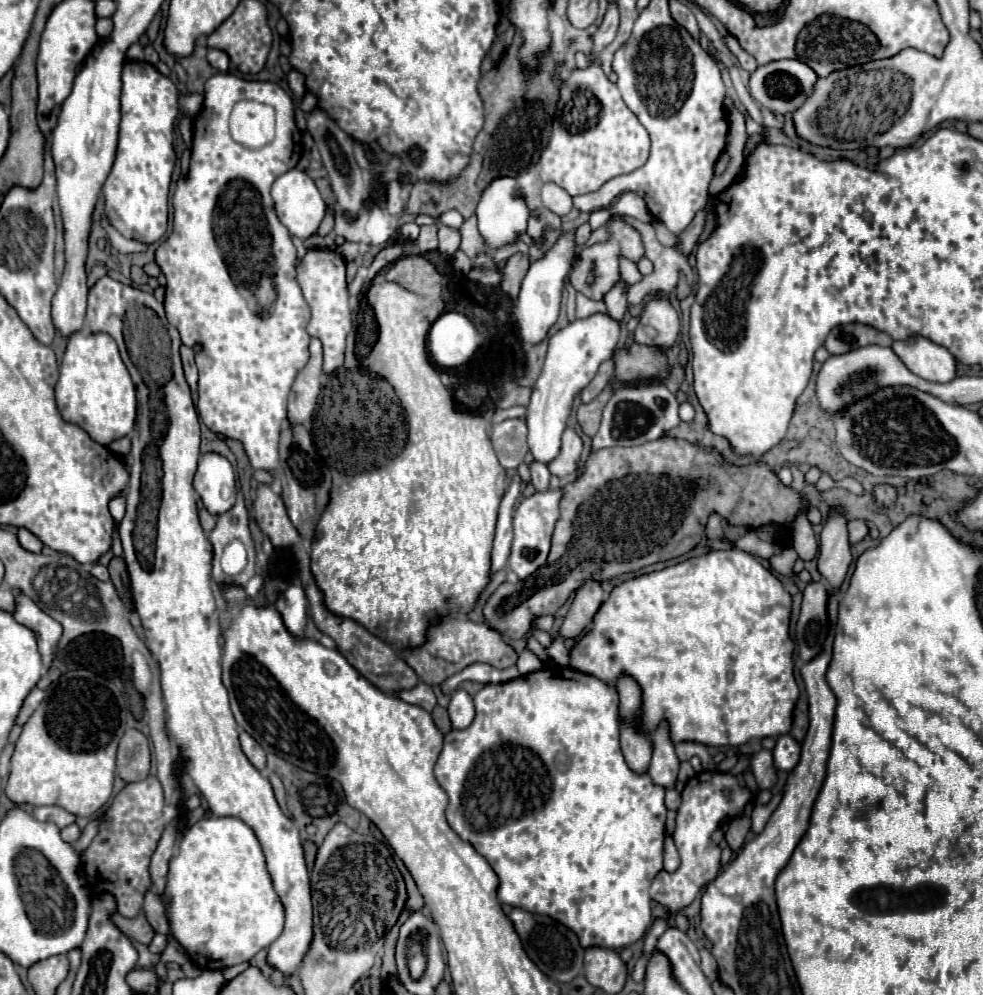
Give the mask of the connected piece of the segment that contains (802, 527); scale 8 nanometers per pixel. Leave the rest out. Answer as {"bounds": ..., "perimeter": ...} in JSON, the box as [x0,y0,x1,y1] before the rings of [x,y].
{"bounds":[791,511,817,561],"perimeter":[[[799,511],[797,517],[793,519],[791,523],[791,537],[793,537],[793,545],[795,545],[795,551],[799,553],[799,557],[803,561],[811,561],[817,557],[817,539],[815,539],[815,533],[811,529],[811,523],[807,519],[807,511]]]}

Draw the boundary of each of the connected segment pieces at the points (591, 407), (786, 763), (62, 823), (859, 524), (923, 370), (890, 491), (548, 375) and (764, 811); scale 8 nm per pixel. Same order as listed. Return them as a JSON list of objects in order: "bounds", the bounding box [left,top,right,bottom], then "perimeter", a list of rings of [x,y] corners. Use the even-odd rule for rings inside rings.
[{"bounds":[577,387,611,437],"perimeter":[[[605,387],[591,403],[587,405],[581,405],[579,411],[577,411],[577,419],[579,419],[579,425],[583,427],[583,431],[593,437],[597,431],[599,431],[599,423],[601,423],[601,413],[603,413],[603,407],[607,405],[611,397],[611,389]]]},{"bounds":[773,735,801,771],"perimeter":[[[781,735],[773,749],[773,761],[779,771],[793,771],[801,757],[801,745],[791,735]]]},{"bounds":[33,807,75,829],"perimeter":[[[35,807],[33,809],[33,815],[39,819],[39,821],[51,821],[55,825],[59,825],[61,829],[75,823],[75,815],[65,811],[63,807]]]},{"bounds":[847,519,869,543],"perimeter":[[[853,519],[853,521],[849,521],[847,529],[849,529],[849,541],[851,543],[859,543],[863,537],[869,535],[869,525],[867,525],[865,519]]]},{"bounds":[893,337,957,383],"perimeter":[[[911,337],[907,341],[895,341],[893,351],[907,365],[907,369],[931,383],[951,383],[957,379],[957,361],[941,345],[923,339]]]},{"bounds":[873,485,895,507],"perimeter":[[[877,485],[875,491],[873,491],[873,495],[875,495],[875,501],[877,501],[879,505],[891,507],[891,505],[895,503],[895,489],[889,487],[889,485]]]},{"bounds":[527,315,621,465],"perimeter":[[[591,315],[587,319],[575,319],[565,329],[555,333],[549,339],[549,351],[543,365],[543,371],[533,387],[531,403],[527,407],[527,427],[529,427],[529,451],[535,461],[547,465],[551,463],[561,449],[561,433],[567,427],[571,413],[573,397],[589,385],[595,377],[599,365],[613,357],[617,341],[621,335],[619,323],[609,315]]]},{"bounds":[751,795,779,833],"perimeter":[[[775,795],[769,803],[759,803],[759,805],[755,805],[755,809],[752,811],[751,815],[751,829],[753,829],[753,833],[760,833],[763,831],[763,827],[765,827],[765,823],[769,821],[769,817],[771,817],[771,813],[775,811],[775,807],[779,805],[779,795]]]}]

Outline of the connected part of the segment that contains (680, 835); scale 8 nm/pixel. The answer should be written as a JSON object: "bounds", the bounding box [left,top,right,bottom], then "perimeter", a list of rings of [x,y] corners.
{"bounds":[649,771,749,911],"perimeter":[[[703,771],[687,781],[681,793],[681,807],[677,809],[675,817],[675,847],[681,857],[681,865],[677,871],[667,873],[661,869],[649,887],[649,897],[669,911],[683,911],[697,893],[711,883],[721,871],[721,847],[713,843],[711,835],[719,829],[725,819],[731,819],[743,811],[749,795],[739,787],[737,777],[719,771]]]}

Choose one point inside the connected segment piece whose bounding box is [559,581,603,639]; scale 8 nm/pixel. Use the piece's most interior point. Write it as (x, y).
(588, 600)

